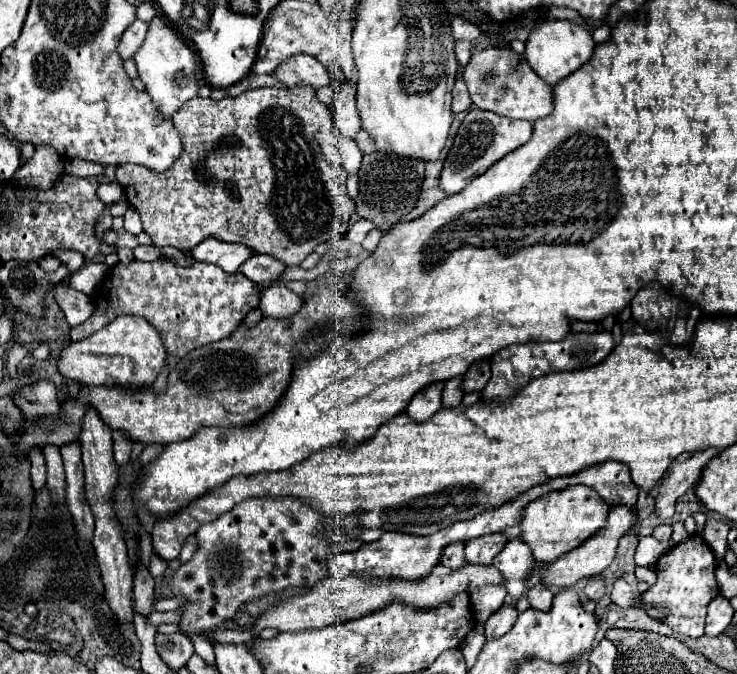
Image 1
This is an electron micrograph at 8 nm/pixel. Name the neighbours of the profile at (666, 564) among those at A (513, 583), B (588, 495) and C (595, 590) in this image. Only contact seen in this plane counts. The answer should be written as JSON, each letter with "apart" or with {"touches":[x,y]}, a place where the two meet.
{"A":"apart","B":"apart","C":"apart"}

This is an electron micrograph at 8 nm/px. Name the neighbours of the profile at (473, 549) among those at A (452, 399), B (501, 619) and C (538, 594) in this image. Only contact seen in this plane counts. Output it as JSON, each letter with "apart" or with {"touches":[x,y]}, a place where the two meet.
{"A":"apart","B":"apart","C":"apart"}

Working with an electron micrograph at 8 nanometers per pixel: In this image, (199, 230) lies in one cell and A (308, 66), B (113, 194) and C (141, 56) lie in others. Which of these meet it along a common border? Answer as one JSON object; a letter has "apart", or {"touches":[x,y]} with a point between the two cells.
{"A":{"touches":[300,83]},"B":{"touches":[122,188]},"C":{"touches":[182,103]}}

